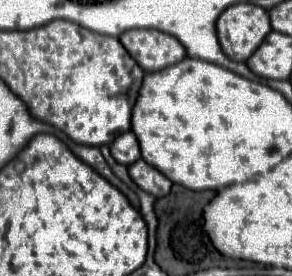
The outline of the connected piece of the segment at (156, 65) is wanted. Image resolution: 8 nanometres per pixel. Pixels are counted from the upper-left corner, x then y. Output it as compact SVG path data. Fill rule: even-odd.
M129 29L119 35L119 41L143 71L165 69L187 55L175 37L155 29Z

